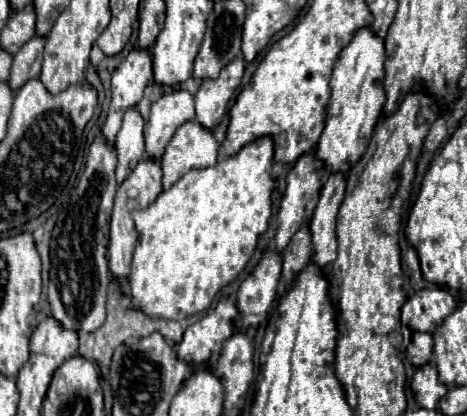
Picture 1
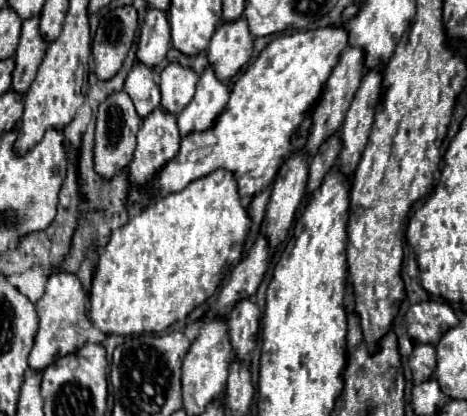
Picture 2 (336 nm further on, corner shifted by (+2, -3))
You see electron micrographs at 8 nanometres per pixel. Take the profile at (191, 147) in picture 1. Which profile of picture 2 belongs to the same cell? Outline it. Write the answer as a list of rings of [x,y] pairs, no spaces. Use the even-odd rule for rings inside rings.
[[[210,67],[200,75],[196,85],[196,95],[178,115],[178,129],[180,137],[192,131],[206,131],[212,127],[220,111],[224,111],[230,97],[230,89],[226,83],[218,81]]]

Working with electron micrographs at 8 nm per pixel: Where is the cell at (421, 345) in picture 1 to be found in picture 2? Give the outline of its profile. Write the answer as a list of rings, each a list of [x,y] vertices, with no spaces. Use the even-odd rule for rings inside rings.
[[[416,345],[410,357],[410,369],[412,369],[414,383],[422,383],[424,379],[430,379],[436,369],[434,345]]]

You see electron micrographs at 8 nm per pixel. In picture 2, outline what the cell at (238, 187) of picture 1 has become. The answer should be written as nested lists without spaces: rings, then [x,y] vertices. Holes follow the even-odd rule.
[[[216,169],[210,175],[192,181],[186,189],[156,199],[154,205],[138,211],[124,227],[116,229],[110,243],[104,247],[88,295],[92,323],[104,333],[132,335],[160,333],[184,319],[192,309],[214,295],[224,279],[224,271],[240,261],[250,223],[248,209],[240,203],[236,177],[228,169]]]

